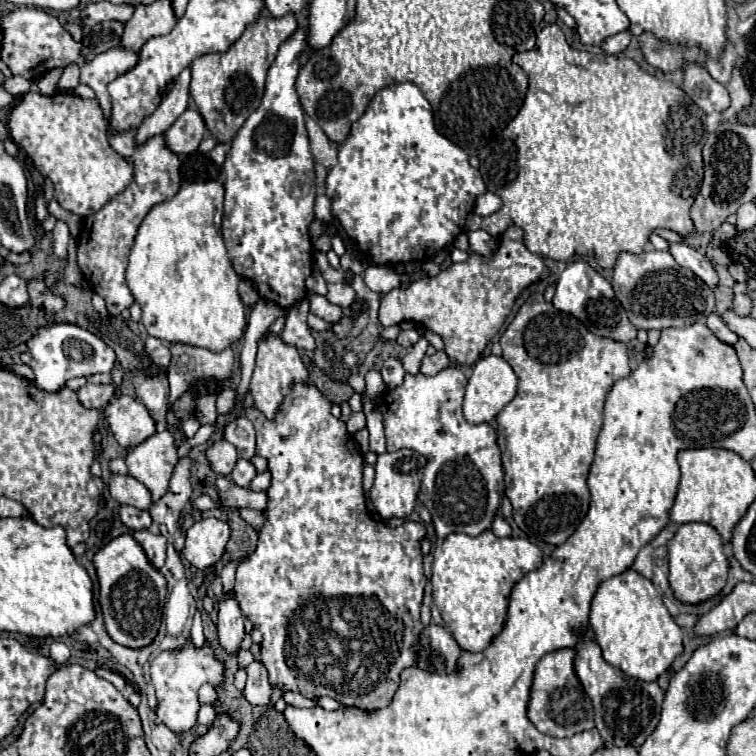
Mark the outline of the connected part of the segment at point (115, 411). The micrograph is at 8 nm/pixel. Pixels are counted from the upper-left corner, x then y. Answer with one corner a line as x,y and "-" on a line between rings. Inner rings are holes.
121,396
119,400
109,402
105,406
105,416
115,440
125,448
137,446
155,434
155,422
149,410
131,396

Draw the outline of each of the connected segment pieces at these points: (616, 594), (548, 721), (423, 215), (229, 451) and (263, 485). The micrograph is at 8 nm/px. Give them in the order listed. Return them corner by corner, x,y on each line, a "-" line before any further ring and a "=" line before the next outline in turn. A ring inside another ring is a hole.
631,568
599,584
591,602
589,624
603,650
603,658
627,676
645,682
655,682
683,652
681,628
669,616
659,590
=
561,648
561,650
545,654
535,666
527,718
543,734
565,738
565,736
573,736
573,734
591,730
595,726
593,706
583,686
579,690
579,678
573,670
573,658
575,658
573,648
=
401,82
379,90
365,114
353,122
347,140
339,146
337,164
327,174
325,188
343,230
371,256
373,264
407,264
431,260
465,230
475,198
485,192
485,182
479,170
469,164
467,154
435,130
433,112
423,92
411,82
=
225,438
213,442
207,448
205,456
207,456
207,462
209,462
211,470
215,474
223,474
223,476
229,474
233,470
235,462
237,462
237,450
235,450
235,446
229,444
=
269,472
257,474
257,476
251,480
251,490
255,490
255,492
267,490
267,488
269,488
269,482
271,482
271,474
269,474

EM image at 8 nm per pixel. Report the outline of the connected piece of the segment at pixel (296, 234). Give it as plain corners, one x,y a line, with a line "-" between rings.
299,26
281,46
269,68
265,96
259,108
245,120
237,136
233,138
231,150
225,158
225,212
223,212
223,240
235,272
243,278
249,278
263,300
275,302
281,308
293,306
301,300
305,290
305,278
311,274
313,256
311,256
311,236
309,224
313,216
315,200
315,170
313,156
309,152
309,136
303,120
303,108
295,92
295,80
307,52
309,26

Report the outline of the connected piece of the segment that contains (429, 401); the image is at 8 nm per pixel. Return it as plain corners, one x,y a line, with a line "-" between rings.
449,366
435,376
425,374
413,376
407,372
403,384
391,388
383,396
383,406
377,406
383,414
387,452
411,448
427,458
427,474
423,474
417,500
431,512
433,526
439,538
445,538
453,532
477,536
483,530
489,530
503,494
503,468
501,468
501,454
497,448
497,434
491,424
469,424
465,420
461,410
465,386
467,378
455,366

